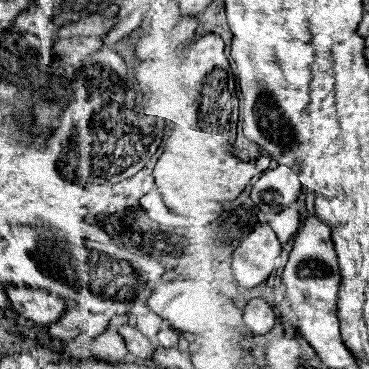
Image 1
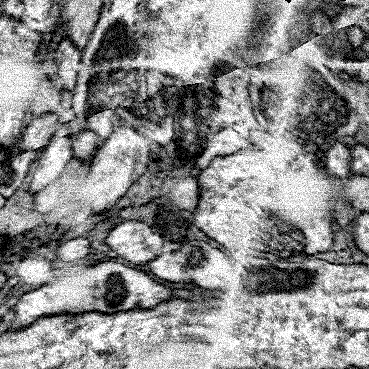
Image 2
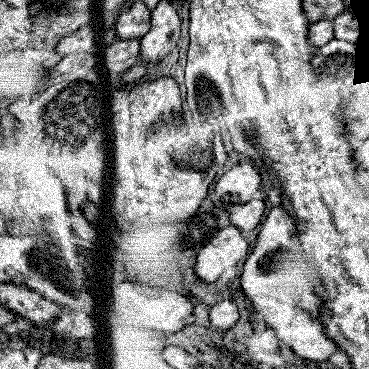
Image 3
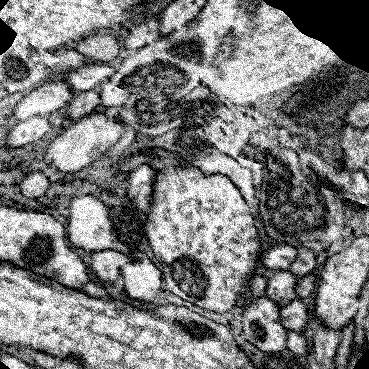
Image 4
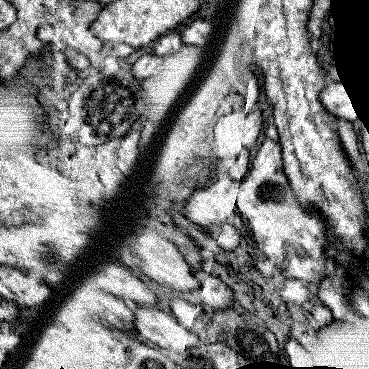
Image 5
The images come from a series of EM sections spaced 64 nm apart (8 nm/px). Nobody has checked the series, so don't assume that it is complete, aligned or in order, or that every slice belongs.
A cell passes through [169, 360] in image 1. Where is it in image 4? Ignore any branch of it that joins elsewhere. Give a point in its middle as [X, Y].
[43, 100]

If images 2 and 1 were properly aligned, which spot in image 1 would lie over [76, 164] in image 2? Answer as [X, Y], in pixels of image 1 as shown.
[185, 346]

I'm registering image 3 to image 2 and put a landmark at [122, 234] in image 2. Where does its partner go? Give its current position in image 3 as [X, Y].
[206, 276]

